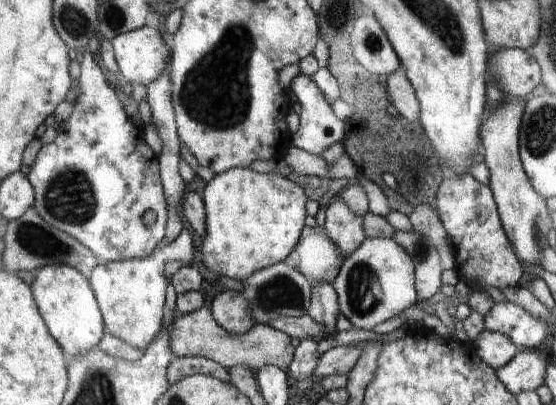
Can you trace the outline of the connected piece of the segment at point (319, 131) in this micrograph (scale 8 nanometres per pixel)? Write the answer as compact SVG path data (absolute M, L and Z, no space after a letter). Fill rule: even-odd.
M298 73L289 87L296 95L301 105L301 113L299 114L299 128L292 137L295 137L295 146L314 153L314 155L324 155L326 149L332 147L337 141L344 139L345 122L340 121L339 117L334 115L332 107L329 105L330 100L318 88L312 78Z

